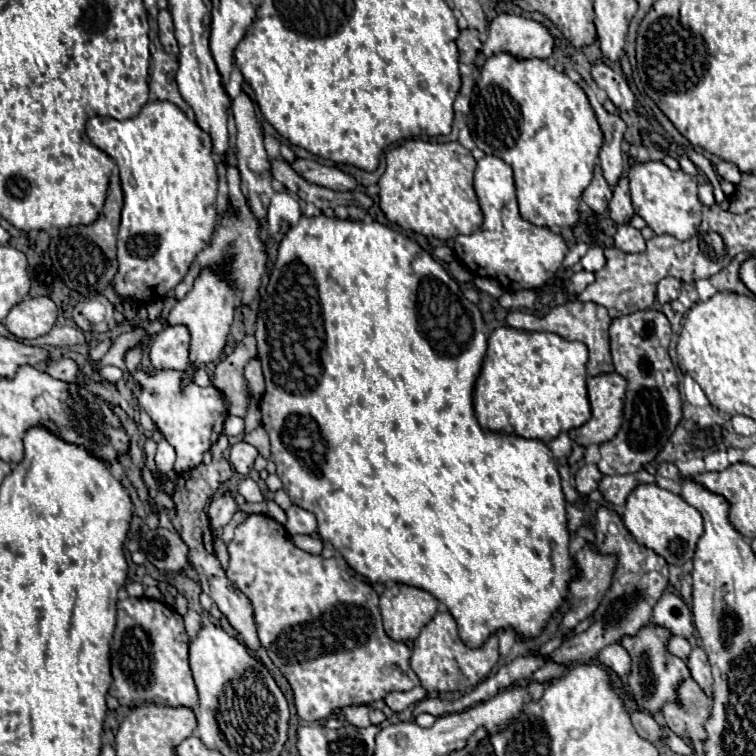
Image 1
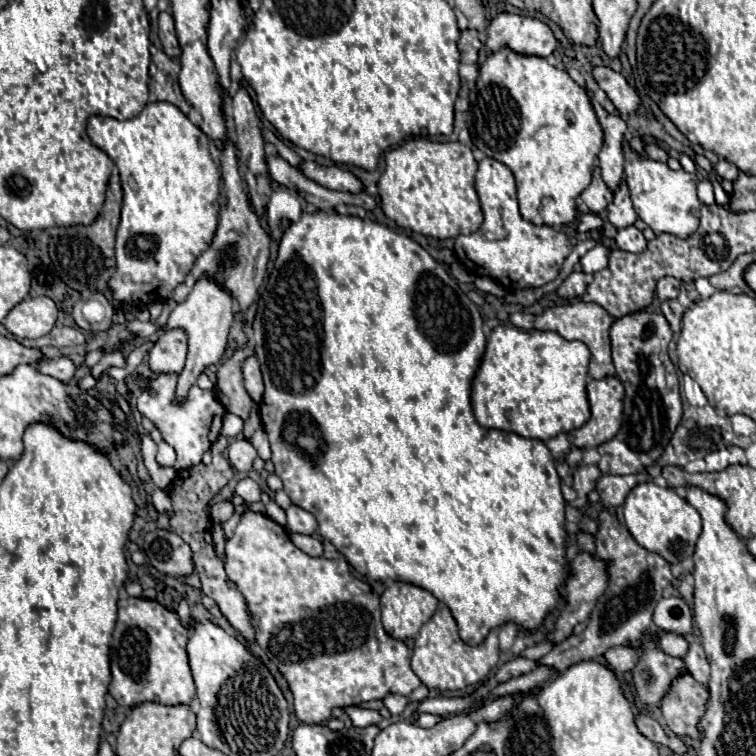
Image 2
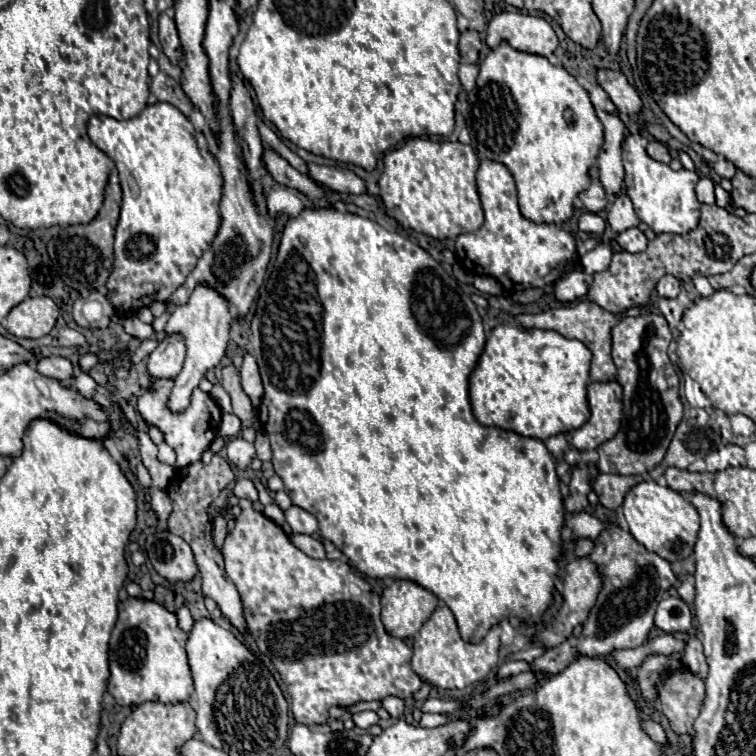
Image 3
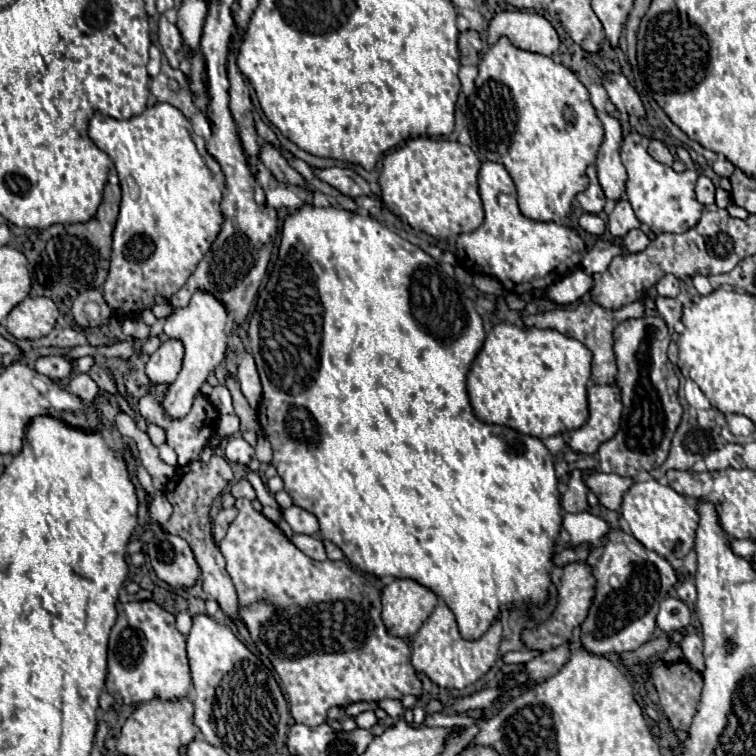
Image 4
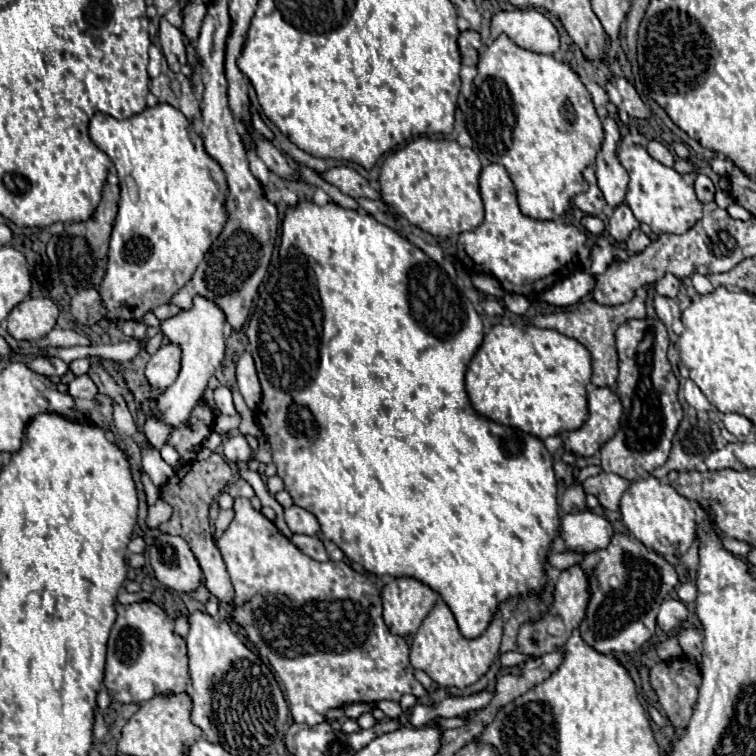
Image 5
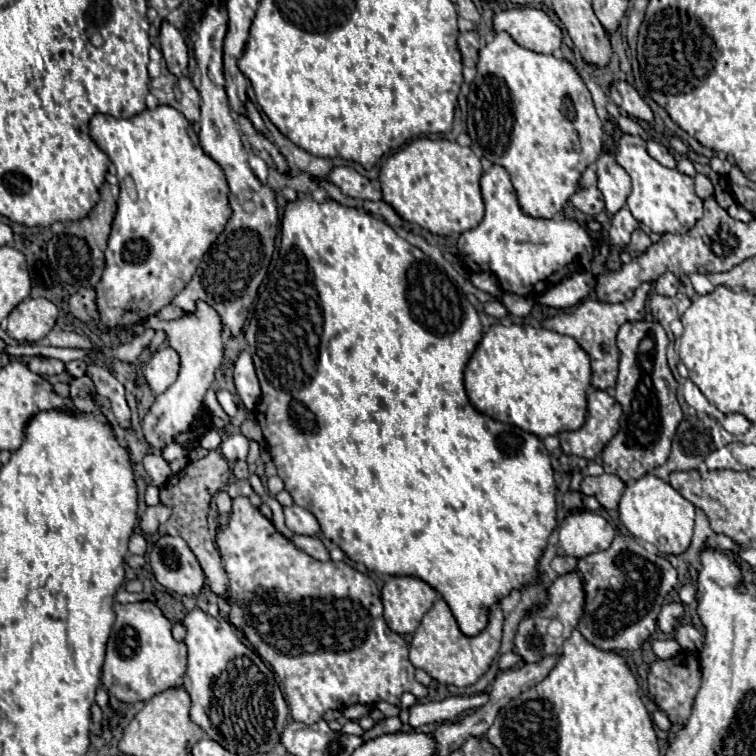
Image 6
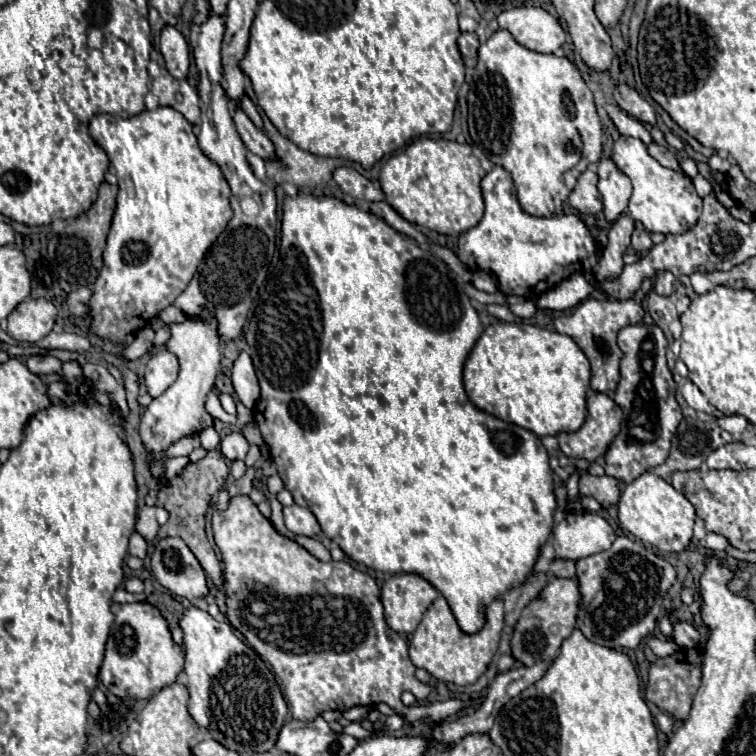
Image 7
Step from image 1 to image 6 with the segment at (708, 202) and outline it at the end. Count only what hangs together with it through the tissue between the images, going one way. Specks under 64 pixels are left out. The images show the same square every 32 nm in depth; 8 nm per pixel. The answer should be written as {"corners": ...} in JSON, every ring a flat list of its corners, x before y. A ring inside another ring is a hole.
{"corners":[[696,174,694,180,696,180,696,194,700,200,708,200,714,196,714,186,704,174]]}

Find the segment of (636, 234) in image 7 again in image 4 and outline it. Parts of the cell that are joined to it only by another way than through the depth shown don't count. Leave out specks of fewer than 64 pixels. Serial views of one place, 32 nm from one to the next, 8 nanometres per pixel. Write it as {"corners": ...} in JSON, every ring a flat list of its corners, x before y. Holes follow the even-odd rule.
{"corners":[[634,228,634,230,630,230,626,236,622,236,620,242,624,244,626,252,642,252,642,250,648,246,650,240,648,240,648,236,646,236,642,230]]}

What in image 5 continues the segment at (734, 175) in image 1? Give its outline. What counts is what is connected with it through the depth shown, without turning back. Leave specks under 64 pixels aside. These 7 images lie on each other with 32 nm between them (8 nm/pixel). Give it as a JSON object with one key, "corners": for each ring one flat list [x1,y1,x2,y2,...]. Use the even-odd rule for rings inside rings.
{"corners":[[716,156,712,160,712,170,716,174,720,174,720,176,728,176,732,172,732,168,734,168,734,164,728,158,724,158,724,156]]}

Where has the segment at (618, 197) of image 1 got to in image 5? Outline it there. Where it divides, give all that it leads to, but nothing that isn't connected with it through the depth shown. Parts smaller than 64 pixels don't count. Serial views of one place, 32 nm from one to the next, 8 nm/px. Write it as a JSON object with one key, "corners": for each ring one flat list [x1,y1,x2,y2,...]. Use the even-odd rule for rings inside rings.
{"corners":[[626,202,616,206,616,210,608,220,608,232,612,234,612,238,624,242,628,238,628,232,632,232,634,228,640,228,640,222,634,218,630,206]]}

